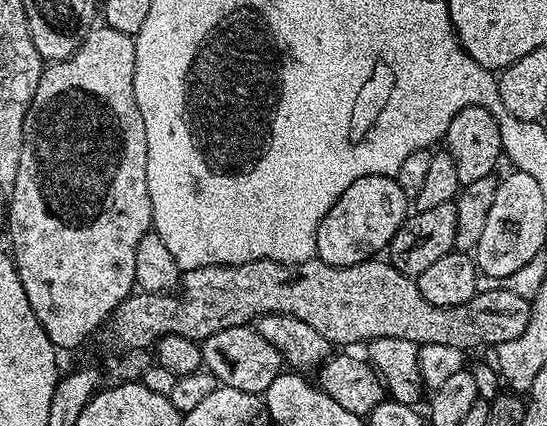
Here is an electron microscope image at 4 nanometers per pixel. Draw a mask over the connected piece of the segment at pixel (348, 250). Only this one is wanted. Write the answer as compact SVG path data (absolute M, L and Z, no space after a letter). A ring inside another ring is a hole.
M393 176L358 177L358 181L354 181L354 185L350 185L350 189L346 189L346 193L342 193L342 197L338 197L338 201L334 201L334 205L330 205L330 213L326 213L326 217L322 217L316 234L315 258L335 267L349 267L379 256L387 248L388 242L392 240L397 229L404 224L409 211L409 196L402 193L402 189L396 184Z

